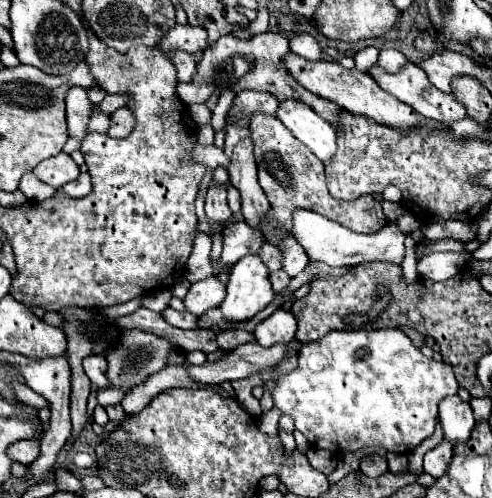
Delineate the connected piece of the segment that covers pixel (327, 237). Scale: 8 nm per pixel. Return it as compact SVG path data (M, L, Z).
M295 210L293 234L311 260L321 260L329 266L357 266L363 262L377 262L377 260L401 264L405 258L405 234L399 230L395 222L385 224L375 234L357 234L333 220L323 218L321 214L309 210Z

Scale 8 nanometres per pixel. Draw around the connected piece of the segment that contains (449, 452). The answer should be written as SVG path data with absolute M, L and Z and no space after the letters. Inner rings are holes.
M441 440L433 450L423 456L423 472L439 478L447 472L447 466L453 456L453 444L449 440Z

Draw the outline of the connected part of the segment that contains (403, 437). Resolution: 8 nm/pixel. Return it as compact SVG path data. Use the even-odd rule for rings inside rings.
M333 330L317 342L309 342L299 352L299 366L281 376L273 400L275 406L295 420L295 428L315 446L335 456L355 452L365 446L381 446L387 452L409 454L435 430L437 404L445 396L457 394L453 368L445 362L427 358L417 350L403 330L343 332Z

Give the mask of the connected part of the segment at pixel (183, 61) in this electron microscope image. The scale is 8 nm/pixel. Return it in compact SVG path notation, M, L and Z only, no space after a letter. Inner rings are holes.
M171 50L171 52L167 52L167 56L171 56L173 62L175 62L177 80L179 82L189 82L193 78L193 72L195 72L193 56L187 54L187 52L181 52L181 50Z

